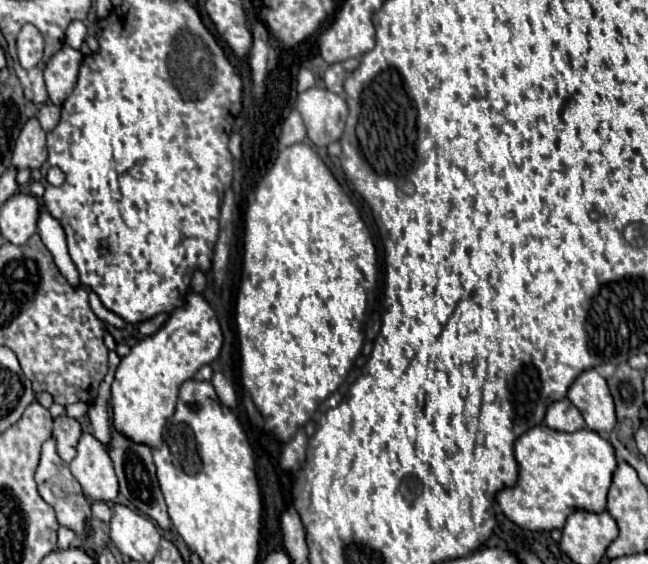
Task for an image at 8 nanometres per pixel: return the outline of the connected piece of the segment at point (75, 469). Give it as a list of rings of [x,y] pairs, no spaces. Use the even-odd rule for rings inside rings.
[[[83,434],[77,444],[77,456],[71,460],[71,474],[83,488],[83,494],[93,502],[115,502],[119,496],[113,462],[99,440]]]

